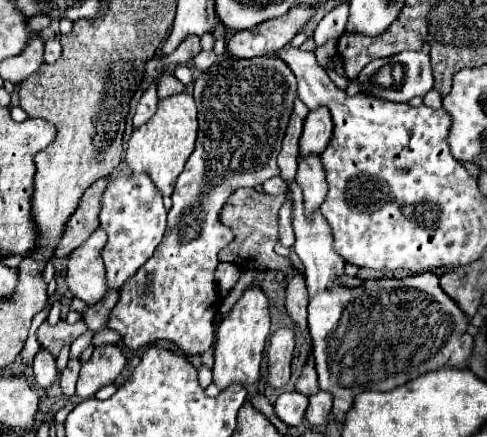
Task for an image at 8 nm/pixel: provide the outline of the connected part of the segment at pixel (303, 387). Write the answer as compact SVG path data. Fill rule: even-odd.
M313 351L309 353L309 359L307 359L303 371L301 371L301 377L299 377L295 389L301 391L301 393L305 393L307 397L309 397L309 395L315 395L315 391L319 391L317 373L315 373L315 363L313 363Z

